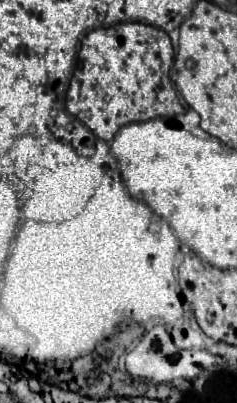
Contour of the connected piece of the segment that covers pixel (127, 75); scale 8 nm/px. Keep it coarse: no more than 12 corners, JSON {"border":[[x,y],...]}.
{"border":[[143,22],[81,40],[67,110],[107,142],[183,114],[169,34]]}

